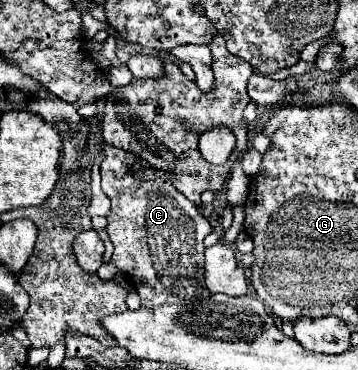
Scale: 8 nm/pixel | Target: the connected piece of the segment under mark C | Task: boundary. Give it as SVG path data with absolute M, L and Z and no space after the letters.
M105 143L101 151L103 151L103 161L99 165L101 179L103 179L101 187L105 195L111 199L111 213L107 215L109 219L107 233L115 247L111 263L133 281L135 291L141 297L141 305L155 307L163 303L177 303L177 301L183 301L185 295L201 297L201 299L209 297L211 293L205 289L205 269L201 269L201 265L203 265L203 251L205 251L203 239L211 233L211 223L201 215L195 203L191 203L175 187L163 181L143 181L143 183L133 181L133 177L127 173L129 161L133 159L129 151L123 151L109 143Z

